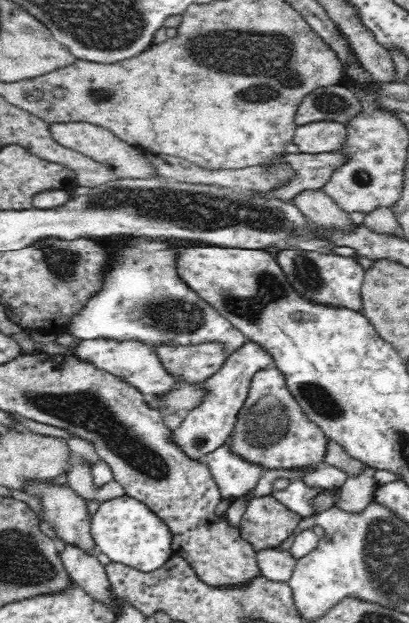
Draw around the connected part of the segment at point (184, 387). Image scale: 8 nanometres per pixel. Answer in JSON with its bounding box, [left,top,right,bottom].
[146,383,204,413]

